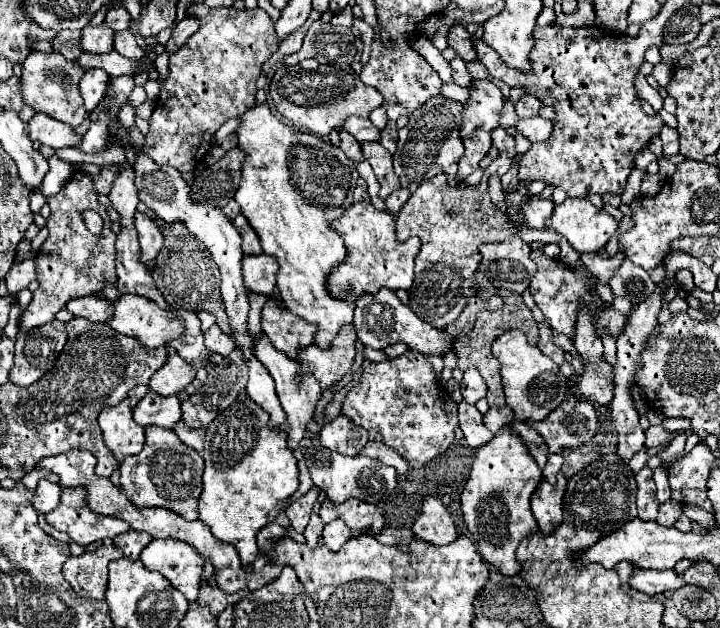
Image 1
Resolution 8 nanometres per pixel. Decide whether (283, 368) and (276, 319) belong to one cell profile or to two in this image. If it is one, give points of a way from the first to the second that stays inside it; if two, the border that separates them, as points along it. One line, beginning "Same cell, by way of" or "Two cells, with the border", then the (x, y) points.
Two cells, with the border (262, 335), (269, 338), (271, 344), (277, 350), (284, 352), (289, 358), (295, 360)

